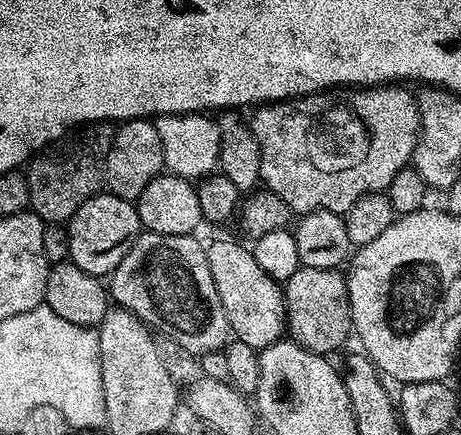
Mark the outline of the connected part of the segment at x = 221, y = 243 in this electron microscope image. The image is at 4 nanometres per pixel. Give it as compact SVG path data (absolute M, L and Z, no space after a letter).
M219 238L206 247L209 272L213 272L213 284L217 284L217 296L221 296L221 308L225 308L227 329L234 341L249 344L249 348L261 351L284 337L289 321L283 306L283 286L270 278L253 260L250 249L238 246L231 238Z

